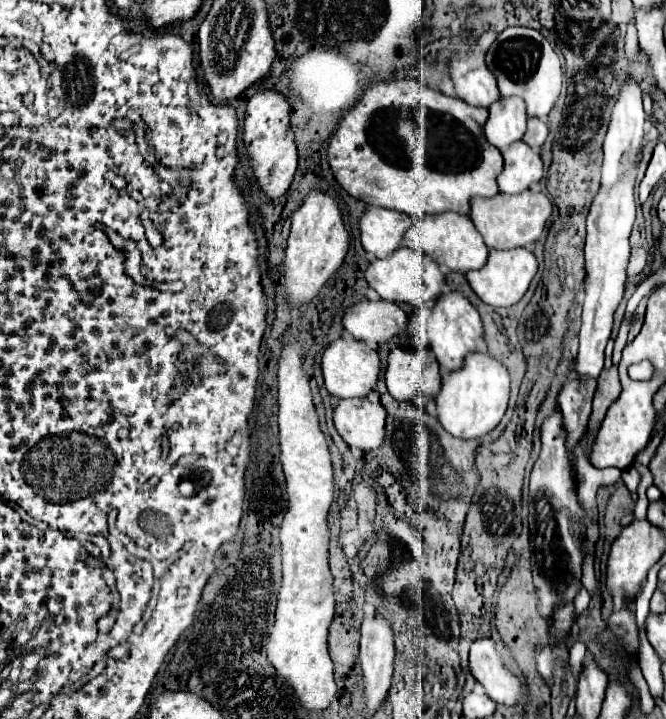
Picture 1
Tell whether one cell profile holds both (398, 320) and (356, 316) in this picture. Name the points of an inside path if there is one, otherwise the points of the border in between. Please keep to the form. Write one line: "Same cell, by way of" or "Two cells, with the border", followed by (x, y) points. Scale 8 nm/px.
Same cell, by way of (393, 315)

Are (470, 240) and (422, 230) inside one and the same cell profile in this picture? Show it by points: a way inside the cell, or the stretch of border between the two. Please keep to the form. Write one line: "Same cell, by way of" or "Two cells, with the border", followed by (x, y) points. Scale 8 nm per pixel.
Same cell, by way of (470, 241), (444, 246)

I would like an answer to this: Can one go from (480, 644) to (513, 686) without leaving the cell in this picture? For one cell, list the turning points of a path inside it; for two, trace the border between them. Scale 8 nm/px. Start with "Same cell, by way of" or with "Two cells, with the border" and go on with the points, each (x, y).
Same cell, by way of (494, 660)

